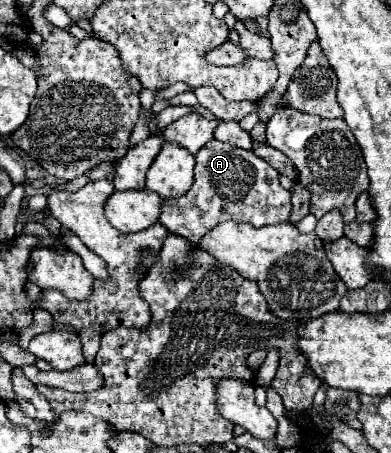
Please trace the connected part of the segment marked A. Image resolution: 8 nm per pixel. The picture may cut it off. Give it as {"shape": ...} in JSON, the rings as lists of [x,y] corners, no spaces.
{"shape":[[[212,140],[196,154],[196,170],[192,188],[174,200],[164,200],[160,224],[172,234],[184,236],[192,244],[198,244],[204,234],[216,228],[220,222],[246,222],[256,228],[266,224],[288,222],[292,204],[288,190],[278,182],[278,172],[252,150],[242,150],[226,142]]]}

